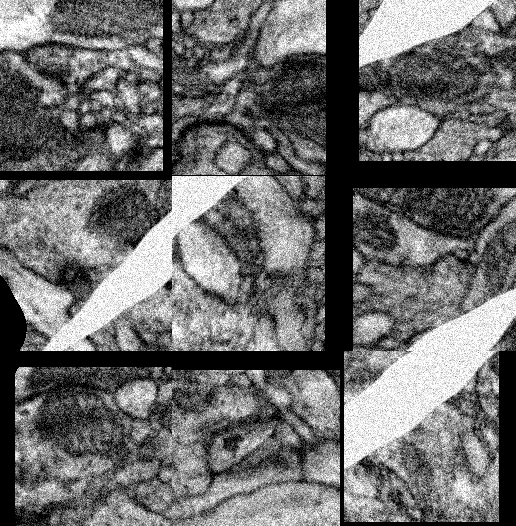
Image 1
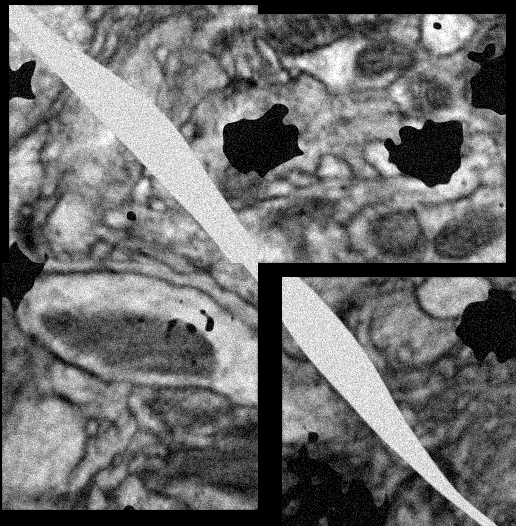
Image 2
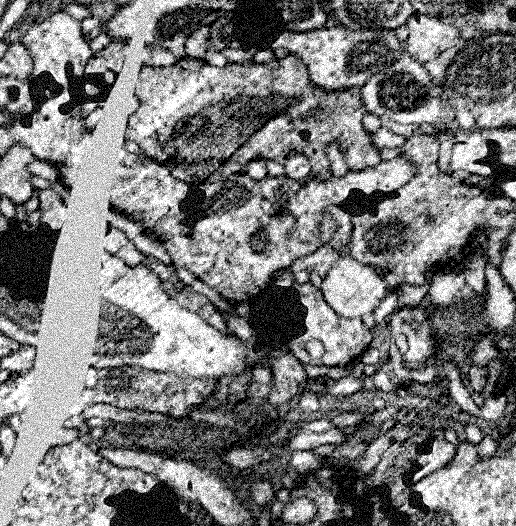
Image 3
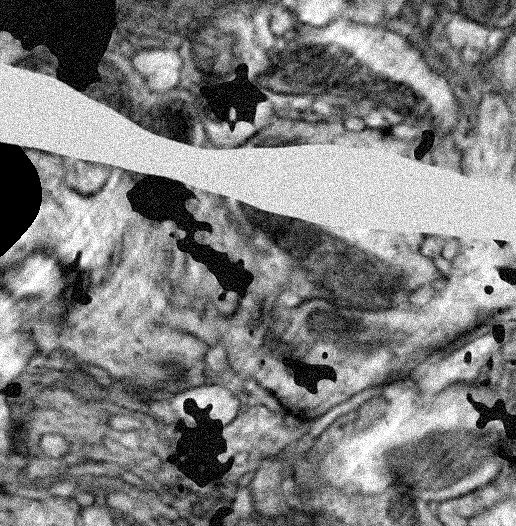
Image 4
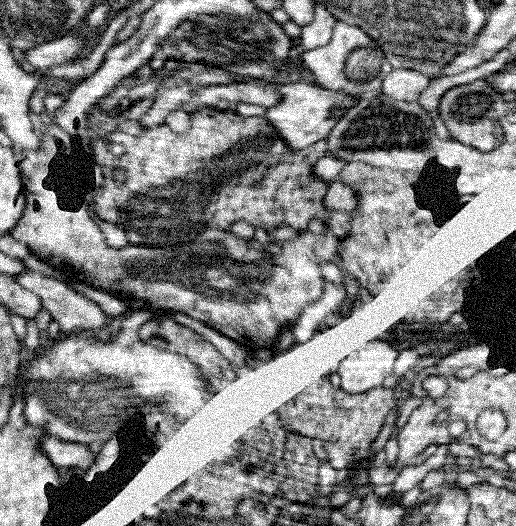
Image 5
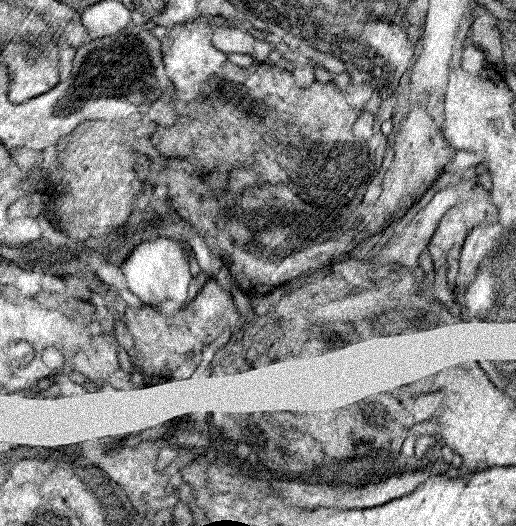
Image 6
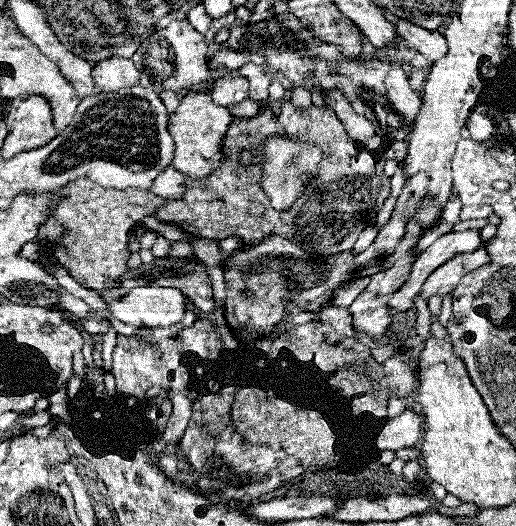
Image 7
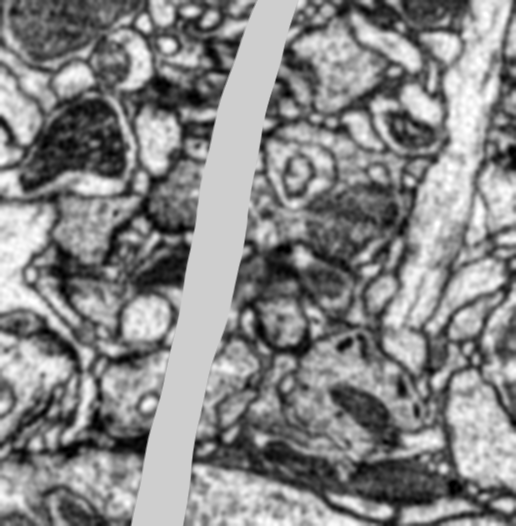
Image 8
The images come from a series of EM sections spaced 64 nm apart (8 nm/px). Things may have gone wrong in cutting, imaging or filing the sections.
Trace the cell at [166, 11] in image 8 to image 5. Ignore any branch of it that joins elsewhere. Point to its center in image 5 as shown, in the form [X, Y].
[297, 4]

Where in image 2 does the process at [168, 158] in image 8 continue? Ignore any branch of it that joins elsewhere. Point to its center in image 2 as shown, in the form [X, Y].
[362, 64]

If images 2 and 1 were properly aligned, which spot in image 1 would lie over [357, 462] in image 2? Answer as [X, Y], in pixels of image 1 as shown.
[267, 88]

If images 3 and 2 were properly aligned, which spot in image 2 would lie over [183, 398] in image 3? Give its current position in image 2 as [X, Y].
[233, 421]

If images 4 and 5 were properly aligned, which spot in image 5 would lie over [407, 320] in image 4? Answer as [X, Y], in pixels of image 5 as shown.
[131, 255]

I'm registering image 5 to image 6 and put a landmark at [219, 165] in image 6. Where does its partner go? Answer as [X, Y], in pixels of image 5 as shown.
[262, 229]

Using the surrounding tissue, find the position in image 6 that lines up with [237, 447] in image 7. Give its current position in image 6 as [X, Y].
[269, 422]

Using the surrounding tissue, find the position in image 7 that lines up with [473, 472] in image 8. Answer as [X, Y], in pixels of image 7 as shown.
[441, 474]

